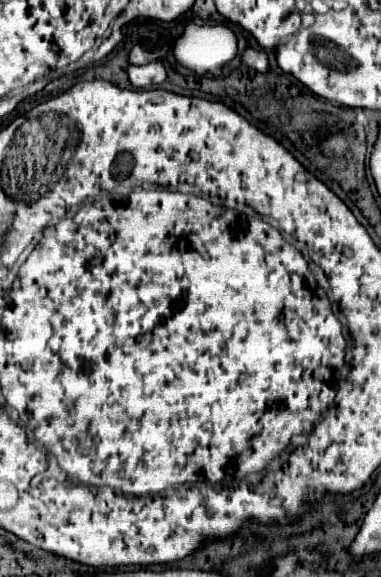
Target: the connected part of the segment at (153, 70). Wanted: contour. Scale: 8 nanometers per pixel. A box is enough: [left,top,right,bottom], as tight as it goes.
[128,61,166,89]

